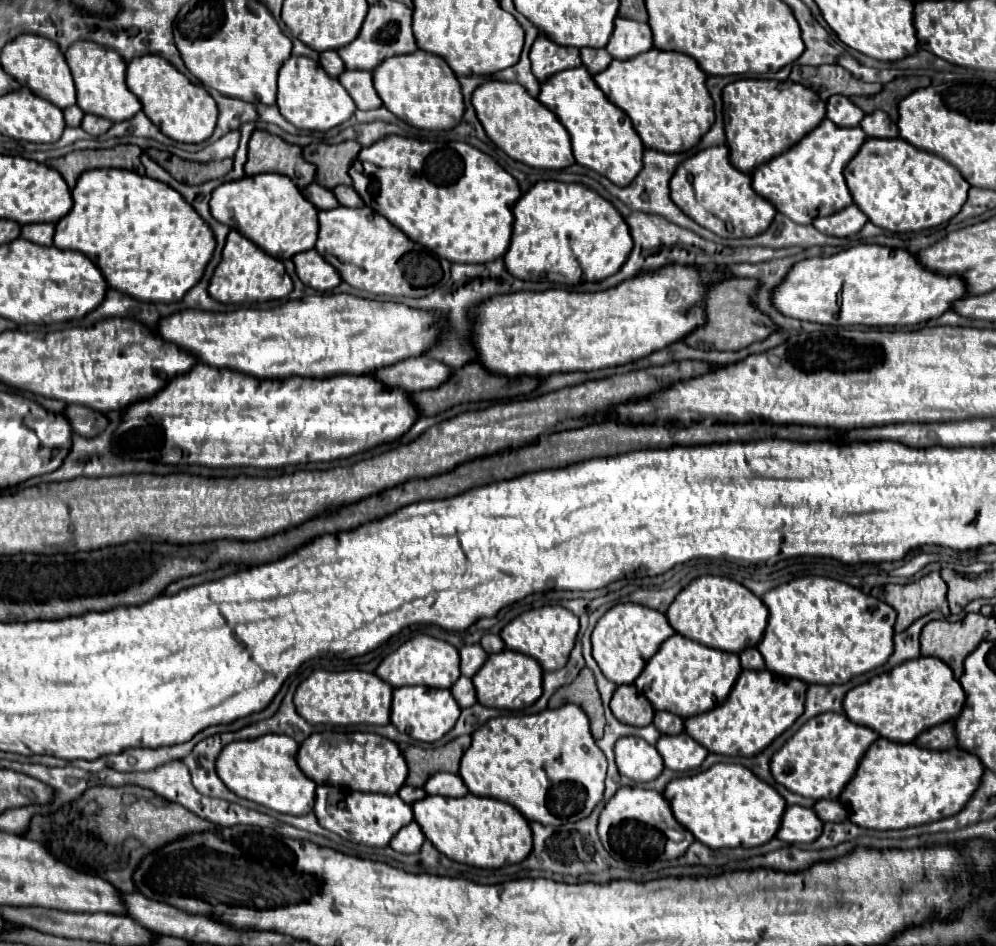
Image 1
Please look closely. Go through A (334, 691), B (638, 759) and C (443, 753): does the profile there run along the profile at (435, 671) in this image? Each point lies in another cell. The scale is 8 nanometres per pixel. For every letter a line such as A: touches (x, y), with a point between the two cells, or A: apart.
A: touches (383, 680)
B: apart
C: apart

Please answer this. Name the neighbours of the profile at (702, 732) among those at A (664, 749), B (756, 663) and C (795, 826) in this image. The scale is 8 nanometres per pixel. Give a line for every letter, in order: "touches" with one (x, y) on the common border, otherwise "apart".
A: touches (697, 741)
B: touches (753, 669)
C: apart

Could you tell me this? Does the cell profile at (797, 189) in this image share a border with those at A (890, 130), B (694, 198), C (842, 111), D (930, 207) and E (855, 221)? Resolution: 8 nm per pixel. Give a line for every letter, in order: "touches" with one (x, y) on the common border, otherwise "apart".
A: touches (863, 130)
B: touches (761, 195)
C: touches (840, 125)
D: touches (846, 166)
E: touches (831, 213)

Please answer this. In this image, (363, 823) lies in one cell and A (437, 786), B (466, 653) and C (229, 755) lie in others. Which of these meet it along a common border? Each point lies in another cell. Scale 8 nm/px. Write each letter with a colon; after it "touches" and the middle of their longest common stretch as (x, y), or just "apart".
A: apart
B: apart
C: touches (314, 798)

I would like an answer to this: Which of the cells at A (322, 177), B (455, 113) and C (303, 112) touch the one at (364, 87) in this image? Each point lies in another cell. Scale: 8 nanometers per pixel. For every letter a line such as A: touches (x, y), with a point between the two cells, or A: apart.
A: apart
B: touches (375, 89)
C: touches (348, 93)

